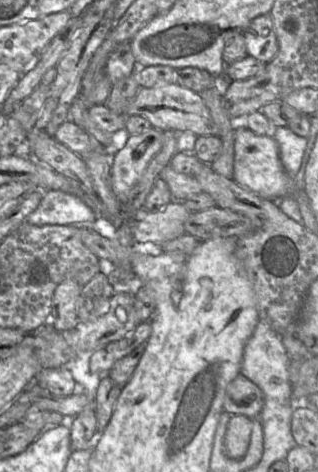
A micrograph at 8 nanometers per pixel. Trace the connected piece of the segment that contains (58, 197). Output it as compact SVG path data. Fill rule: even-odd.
M42 190L39 206L26 218L33 225L70 225L92 222L95 212L79 197L60 191Z

